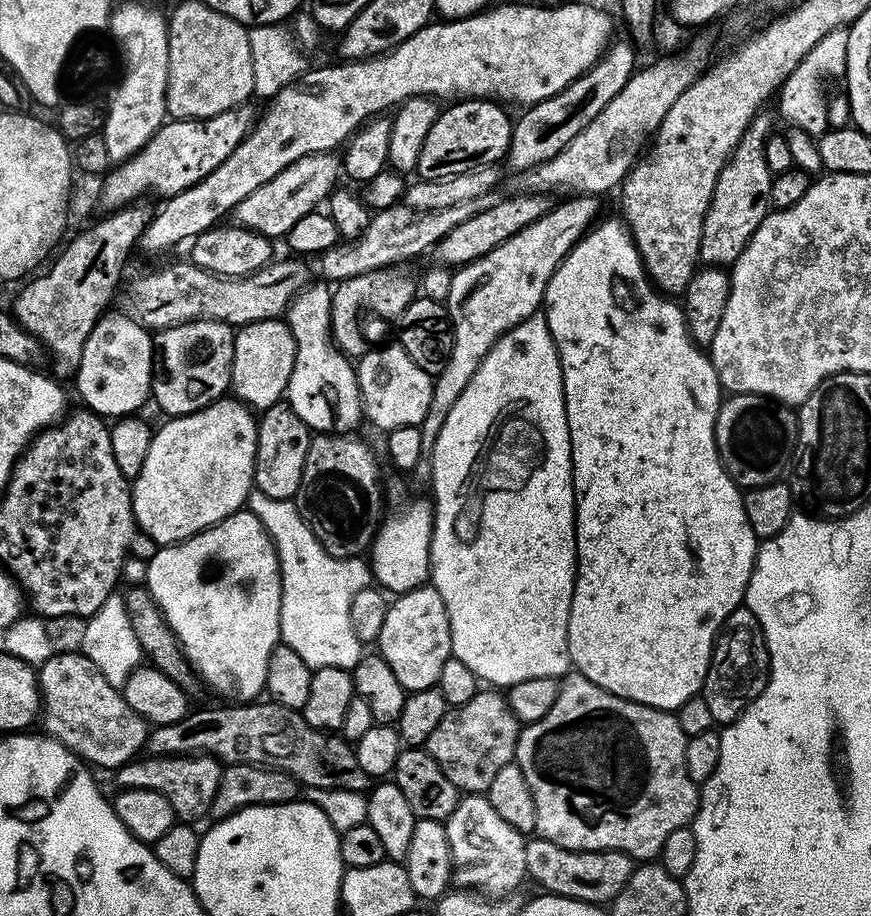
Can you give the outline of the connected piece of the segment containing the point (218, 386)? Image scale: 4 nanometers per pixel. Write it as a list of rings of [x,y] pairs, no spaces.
[[[191,320],[178,326],[161,328],[154,336],[154,359],[152,362],[152,395],[151,399],[165,413],[165,417],[194,414],[216,400],[221,399],[229,391],[232,383],[232,363],[234,362],[233,325],[221,320]]]

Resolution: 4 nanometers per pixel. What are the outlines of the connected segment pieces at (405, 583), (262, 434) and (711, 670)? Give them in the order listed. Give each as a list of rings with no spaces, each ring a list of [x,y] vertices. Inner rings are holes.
[[[400,484],[387,485],[386,496],[396,500],[392,513],[383,517],[382,523],[376,529],[370,549],[370,572],[375,583],[385,593],[399,594],[421,588],[429,583],[432,570],[432,521],[434,519],[434,504],[431,499],[416,496],[400,496],[404,488]]]
[[[286,402],[263,409],[258,423],[258,450],[254,466],[255,491],[267,494],[269,498],[293,499],[302,486],[302,470],[306,466],[306,454],[310,450],[313,433]]]
[[[747,606],[735,608],[716,637],[702,689],[703,698],[717,725],[732,724],[744,713],[746,706],[750,706],[750,702],[754,702],[767,686],[769,671],[768,647],[758,618],[754,618]]]

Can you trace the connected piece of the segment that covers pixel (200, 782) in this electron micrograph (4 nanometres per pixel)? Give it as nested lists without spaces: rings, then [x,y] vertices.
[[[189,754],[186,756],[148,756],[135,758],[115,769],[117,789],[137,788],[138,790],[158,790],[162,798],[174,806],[177,821],[197,822],[209,815],[214,794],[218,790],[218,782],[222,765],[214,756],[207,754]]]

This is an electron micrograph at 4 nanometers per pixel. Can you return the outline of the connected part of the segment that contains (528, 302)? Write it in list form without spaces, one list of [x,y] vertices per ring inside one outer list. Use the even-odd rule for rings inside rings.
[[[572,194],[561,200],[564,200],[561,204],[553,203],[548,212],[538,218],[538,222],[530,222],[530,226],[518,230],[518,234],[506,238],[502,246],[494,246],[490,254],[459,265],[452,272],[446,307],[454,330],[454,350],[450,354],[450,362],[446,362],[446,370],[442,370],[442,374],[432,381],[430,410],[426,410],[426,418],[418,425],[422,434],[422,458],[414,473],[415,479],[427,481],[431,477],[432,451],[442,430],[442,422],[446,422],[462,390],[470,386],[474,370],[482,366],[486,354],[490,354],[498,338],[541,311],[544,291],[554,270],[558,270],[566,254],[570,254],[570,250],[601,215],[601,197]]]

